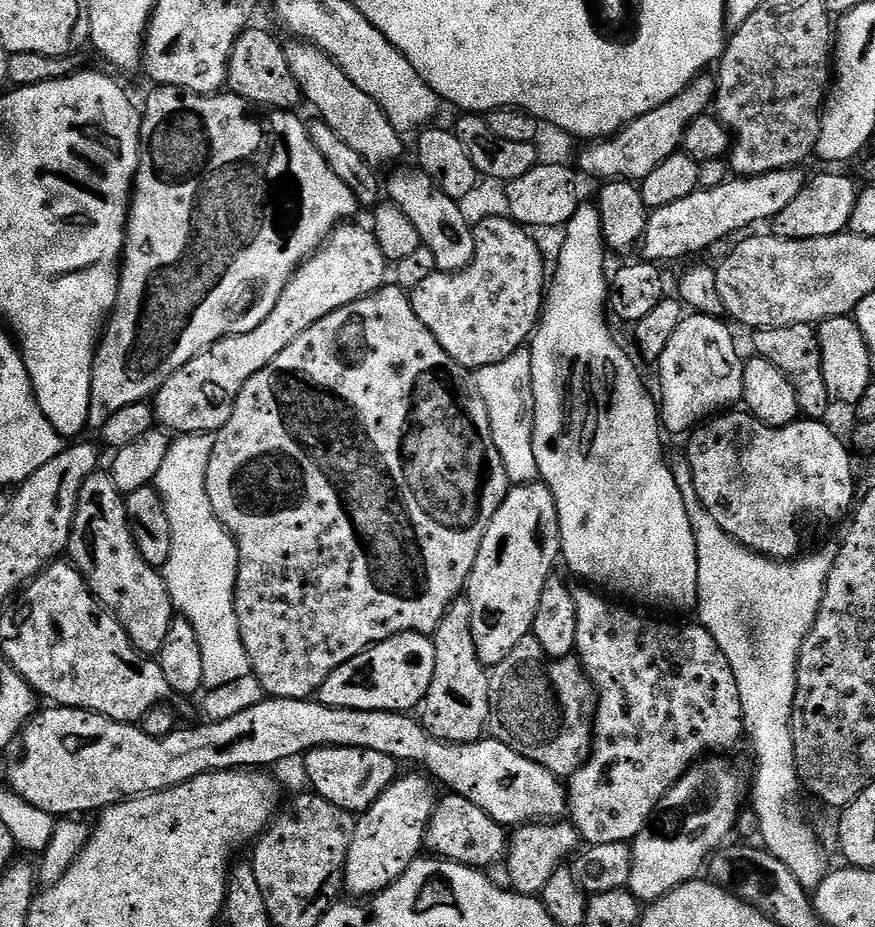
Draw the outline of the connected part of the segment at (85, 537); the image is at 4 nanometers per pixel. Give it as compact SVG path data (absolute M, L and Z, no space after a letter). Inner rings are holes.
M107 471L86 478L68 539L67 559L84 575L88 589L126 630L130 642L145 656L155 657L166 642L174 615L163 575L138 554L124 505L126 496L114 486Z

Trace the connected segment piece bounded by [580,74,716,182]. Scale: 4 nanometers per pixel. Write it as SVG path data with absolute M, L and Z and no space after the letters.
M701 74L692 79L682 94L670 98L662 106L642 114L638 119L624 125L615 136L592 143L580 152L580 168L597 182L631 180L639 182L646 178L660 163L666 162L679 151L683 136L694 122L694 118L705 115L713 107L716 98L716 77L712 74Z

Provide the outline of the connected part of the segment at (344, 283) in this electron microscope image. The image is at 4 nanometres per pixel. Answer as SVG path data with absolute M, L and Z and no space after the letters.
M356 222L337 224L323 244L292 273L288 284L282 290L282 296L278 298L278 302L274 302L274 310L266 314L266 322L262 322L262 326L254 326L250 334L234 334L222 338L208 351L199 352L197 356L190 358L190 362L186 362L186 366L182 366L177 372L170 374L170 378L166 378L166 382L157 390L151 401L151 406L156 412L156 424L161 429L185 436L219 432L222 426L226 426L226 422L230 422L230 414L234 414L234 406L238 402L238 394L242 394L242 386L246 386L246 382L250 382L250 378L254 378L258 370L270 366L270 362L274 362L274 358L278 358L278 354L282 354L282 350L286 350L286 346L290 346L290 342L294 342L298 334L306 334L306 330L310 330L314 322L322 322L326 314L342 306L350 306L350 302L358 302L363 296L369 296L385 287L384 275L387 272L389 275L390 261L384 257L382 250L378 250L371 230L367 227L359 228L352 223Z

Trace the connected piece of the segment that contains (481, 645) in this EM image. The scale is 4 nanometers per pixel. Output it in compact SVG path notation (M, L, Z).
M543 482L509 487L508 497L498 506L494 518L490 518L490 526L486 526L466 589L474 650L478 650L485 669L495 668L531 633L542 586L553 575L552 563L560 559L560 527L554 494Z

